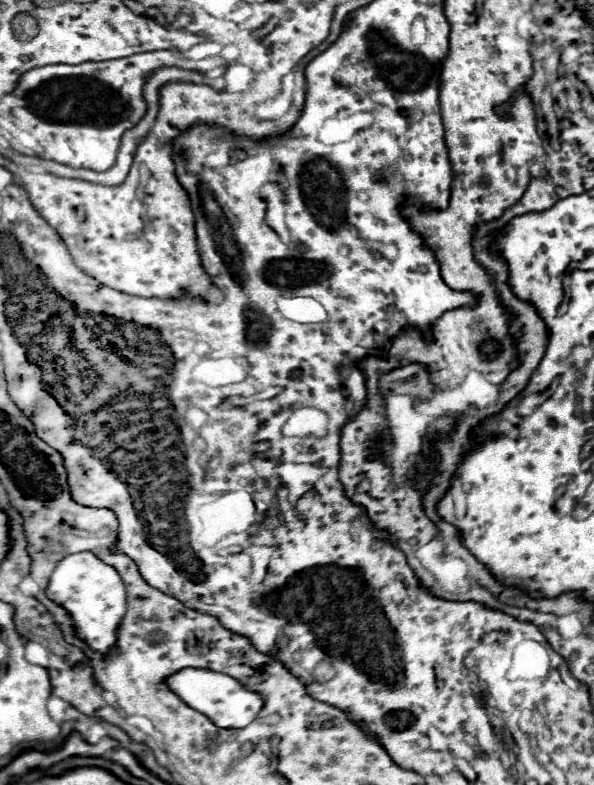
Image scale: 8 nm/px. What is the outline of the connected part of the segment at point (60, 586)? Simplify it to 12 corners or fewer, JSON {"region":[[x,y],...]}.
{"region":[[89,551],[67,555],[47,597],[99,655],[127,611],[119,573]]}

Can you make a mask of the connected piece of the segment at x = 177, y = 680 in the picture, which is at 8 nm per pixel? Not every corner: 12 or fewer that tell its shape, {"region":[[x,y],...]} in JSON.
{"region":[[185,667],[167,687],[221,729],[247,727],[263,695],[235,677]]}

